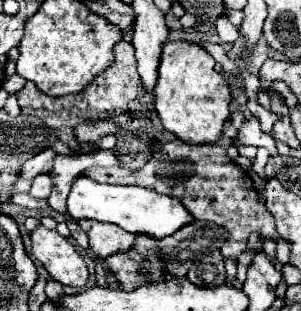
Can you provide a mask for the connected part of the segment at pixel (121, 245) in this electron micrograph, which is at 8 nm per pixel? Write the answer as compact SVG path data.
M79 220L77 224L87 232L89 246L99 258L127 252L135 246L135 236L129 232L121 232L121 228L113 228L113 224L101 224L95 220Z

